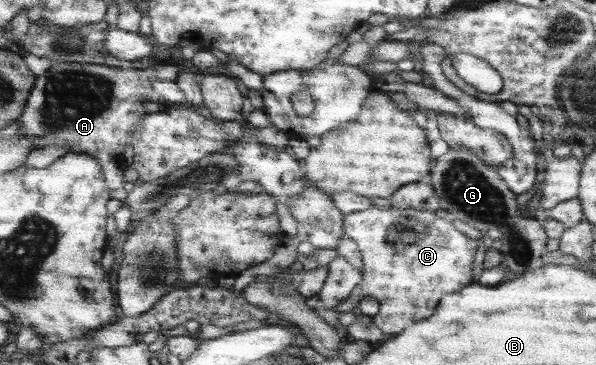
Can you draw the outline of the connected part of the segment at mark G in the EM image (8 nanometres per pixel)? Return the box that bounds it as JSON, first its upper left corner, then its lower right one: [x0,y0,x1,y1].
[427,147,548,277]

